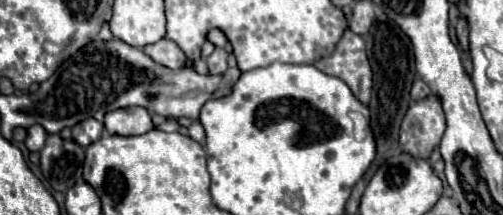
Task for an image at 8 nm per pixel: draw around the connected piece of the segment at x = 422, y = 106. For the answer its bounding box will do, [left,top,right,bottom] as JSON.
[401,95,445,159]

